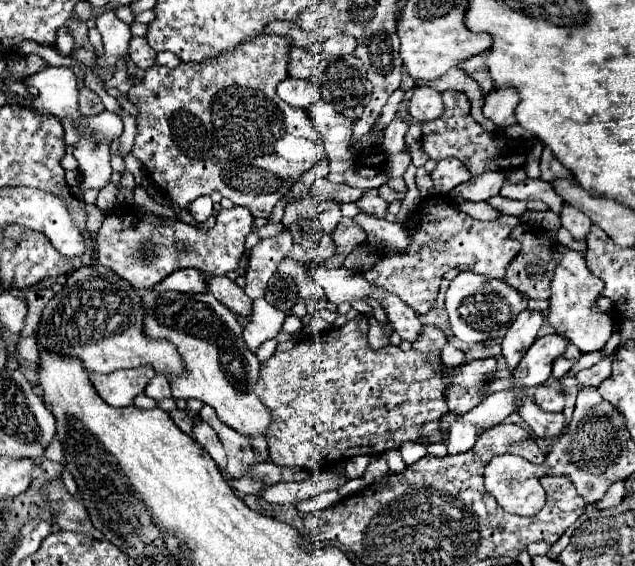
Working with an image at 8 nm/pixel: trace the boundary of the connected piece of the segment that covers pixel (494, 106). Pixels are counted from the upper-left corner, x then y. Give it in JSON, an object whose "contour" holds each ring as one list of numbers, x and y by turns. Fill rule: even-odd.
{"contour":[[495,86,483,106,483,114,495,124,495,126,511,126,515,124,515,106,519,104,519,94,511,90,509,86]]}

